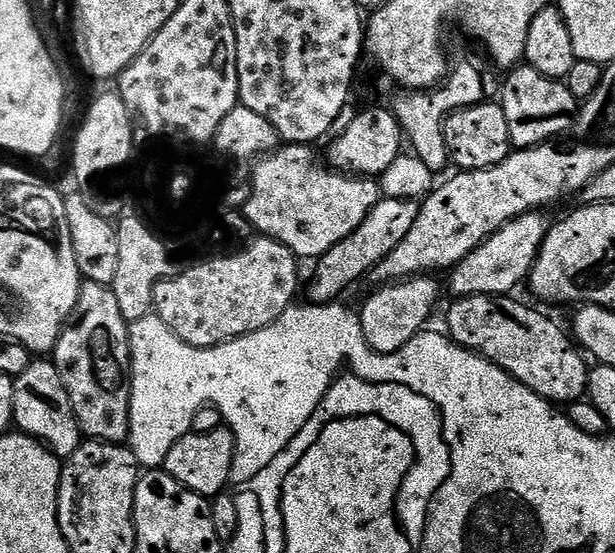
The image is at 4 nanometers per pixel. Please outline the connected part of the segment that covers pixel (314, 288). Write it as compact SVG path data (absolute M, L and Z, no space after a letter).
M406 197L380 199L373 207L373 211L369 211L365 223L361 223L361 227L357 227L357 231L353 231L353 235L341 239L341 243L337 243L337 247L333 247L326 255L318 258L316 265L319 266L316 267L315 278L311 281L310 300L315 303L334 302L336 299L342 298L339 296L354 281L359 281L362 277L366 278L384 257L391 254L393 247L397 247L397 243L401 243L401 239L405 239L405 235L409 235L413 223L417 223L419 207L418 200Z

